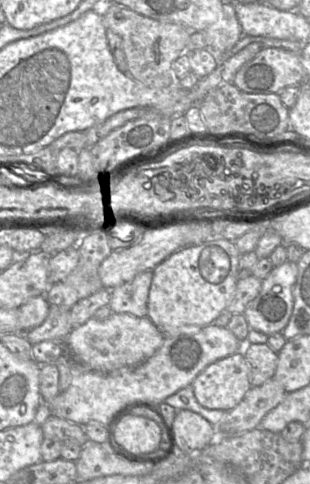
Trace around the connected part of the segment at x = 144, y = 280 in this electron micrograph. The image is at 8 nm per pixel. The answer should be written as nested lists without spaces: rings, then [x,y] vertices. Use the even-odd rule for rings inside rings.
[[[147,270],[136,275],[111,291],[109,307],[113,313],[128,313],[136,317],[148,315],[148,294],[152,283],[153,271]]]

